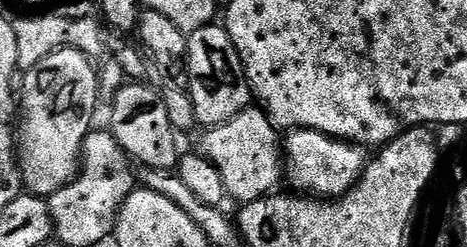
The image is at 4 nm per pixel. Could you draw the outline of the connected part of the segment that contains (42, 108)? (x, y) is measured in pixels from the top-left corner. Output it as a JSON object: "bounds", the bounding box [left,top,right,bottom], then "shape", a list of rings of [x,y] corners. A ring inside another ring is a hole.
{"bounds":[16,48,98,196],"shape":[[[67,48],[64,50],[56,50],[50,54],[44,61],[39,62],[32,70],[25,71],[26,79],[24,80],[24,90],[20,97],[20,125],[16,130],[16,161],[20,167],[20,177],[22,185],[31,194],[39,196],[49,196],[55,194],[57,190],[63,190],[65,186],[69,186],[74,181],[80,169],[80,155],[82,145],[87,134],[91,133],[92,125],[90,121],[94,118],[94,109],[98,106],[98,76],[94,72],[93,66],[90,64],[91,59],[83,54],[80,50]]]}

